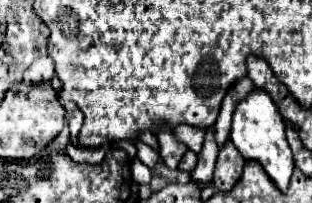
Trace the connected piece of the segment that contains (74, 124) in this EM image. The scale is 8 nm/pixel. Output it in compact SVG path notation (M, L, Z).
M79 109L75 110L69 121L70 138L75 146L78 146L77 140L84 118L82 114L83 113Z

